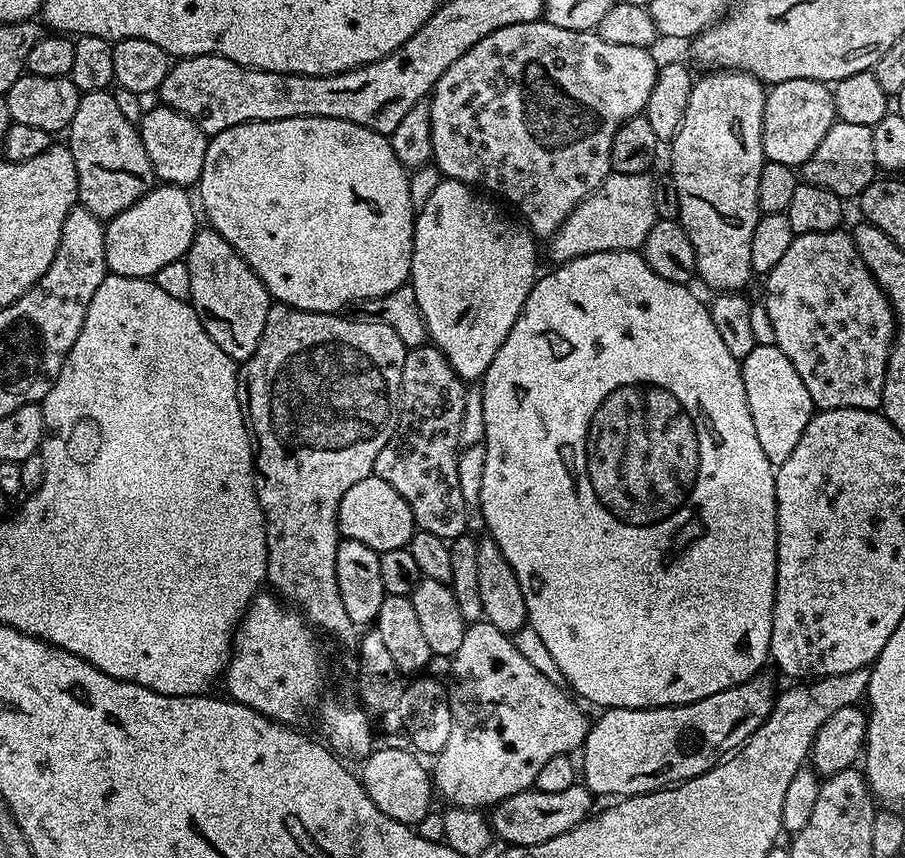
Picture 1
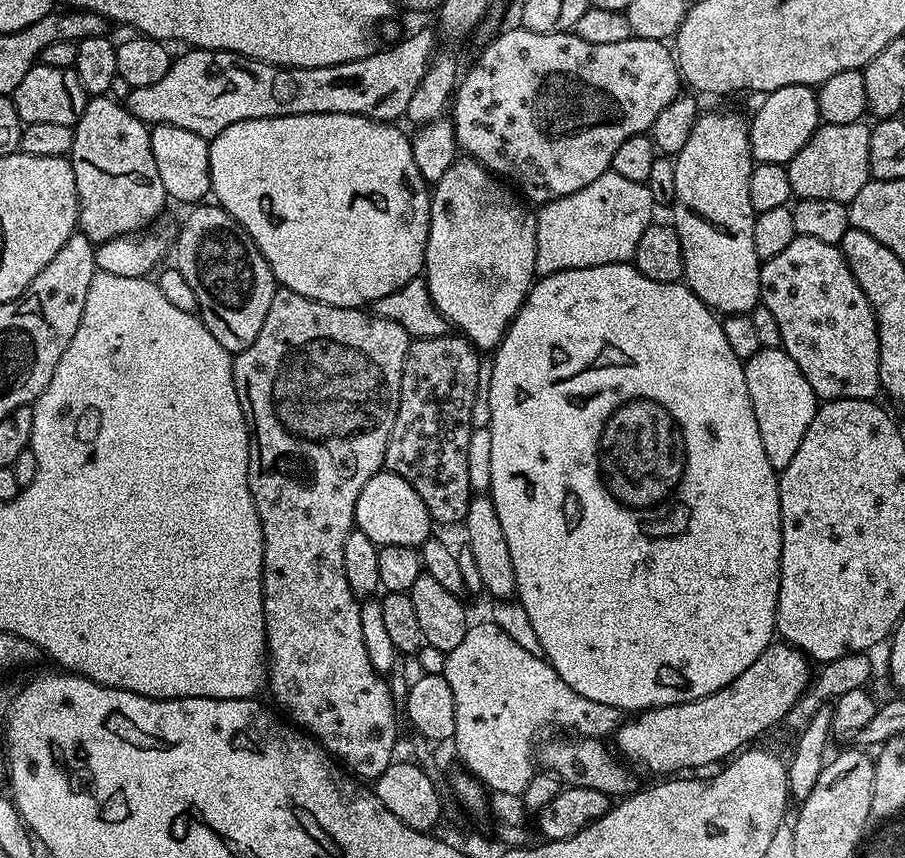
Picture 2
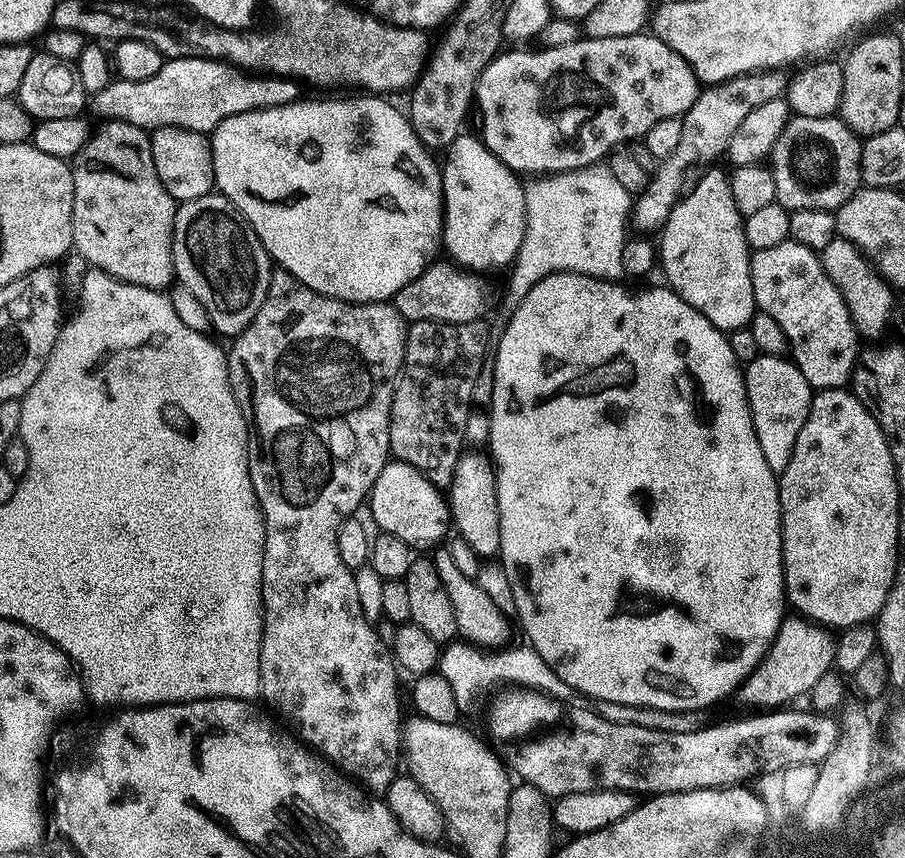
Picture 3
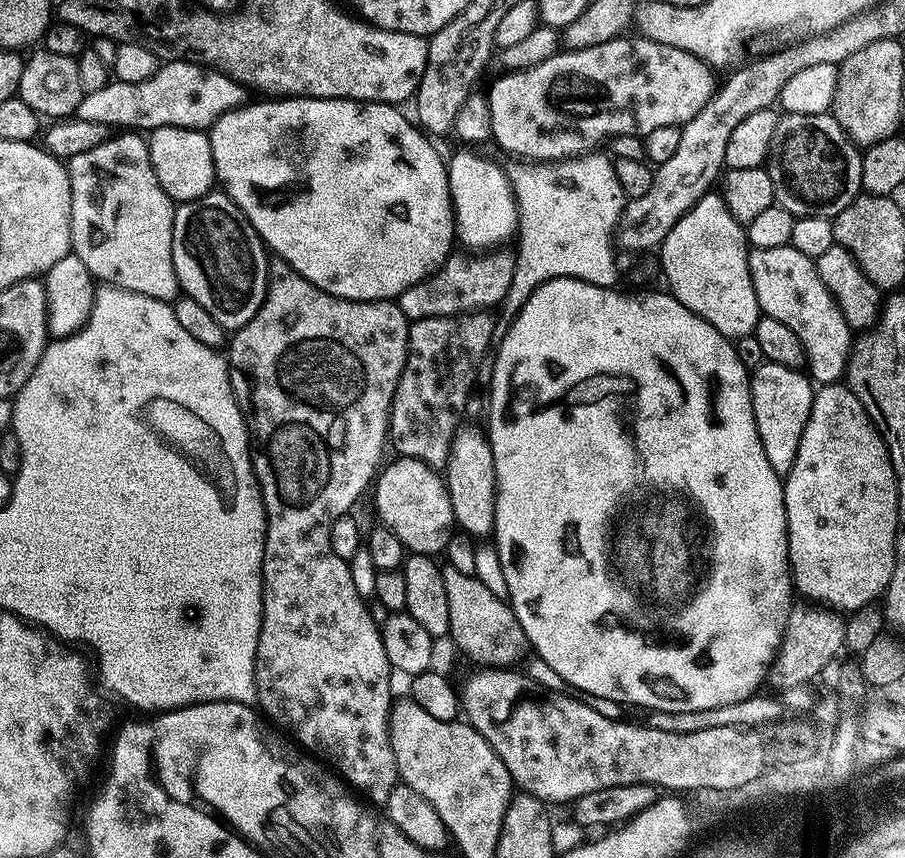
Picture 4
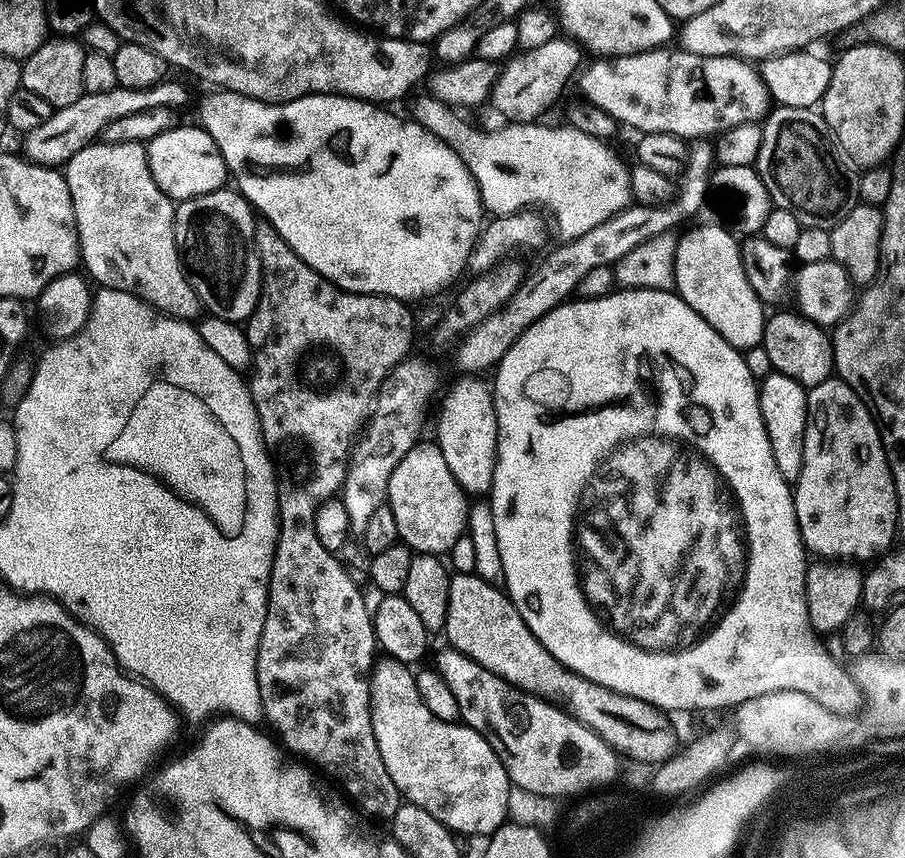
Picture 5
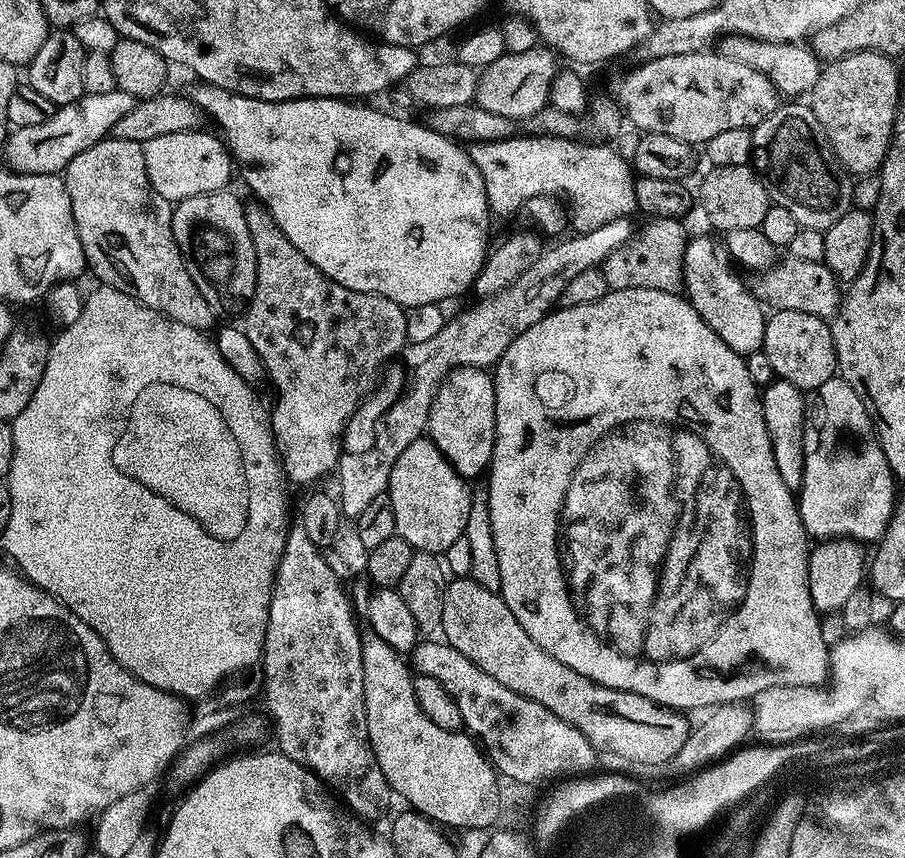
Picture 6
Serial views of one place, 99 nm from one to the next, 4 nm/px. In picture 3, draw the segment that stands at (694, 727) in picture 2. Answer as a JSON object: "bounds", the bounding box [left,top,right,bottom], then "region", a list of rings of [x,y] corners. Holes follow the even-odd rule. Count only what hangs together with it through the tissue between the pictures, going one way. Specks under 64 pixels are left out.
{"bounds":[738,618,834,710],"region":[[[785,618],[780,623],[780,632],[774,638],[772,645],[768,647],[768,652],[760,665],[744,679],[738,689],[741,702],[749,704],[752,710],[779,710],[796,702],[799,696],[807,697],[814,684],[833,667],[834,642],[828,638],[829,633],[811,621],[803,618],[795,619]]]}

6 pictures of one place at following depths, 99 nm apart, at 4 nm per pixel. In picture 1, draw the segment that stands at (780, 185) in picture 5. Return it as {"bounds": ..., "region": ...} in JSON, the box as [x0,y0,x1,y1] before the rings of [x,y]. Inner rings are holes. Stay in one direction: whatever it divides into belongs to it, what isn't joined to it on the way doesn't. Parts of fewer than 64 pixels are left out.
{"bounds":[802,122,878,198],"region":[[[837,122],[826,130],[818,150],[802,165],[802,180],[805,184],[822,186],[841,198],[859,197],[861,192],[877,179],[878,169],[874,162],[874,138],[870,126],[857,126],[854,122]]]}

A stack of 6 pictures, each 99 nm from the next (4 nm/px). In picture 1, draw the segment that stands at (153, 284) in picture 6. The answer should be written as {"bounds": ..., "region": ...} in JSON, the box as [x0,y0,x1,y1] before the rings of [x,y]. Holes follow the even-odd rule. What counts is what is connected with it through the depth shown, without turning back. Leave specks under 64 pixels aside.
{"bounds":[66,91,157,222],"region":[[[111,91],[86,92],[81,95],[78,110],[74,110],[74,118],[66,129],[66,143],[74,154],[74,166],[78,170],[79,203],[99,220],[107,222],[113,216],[122,214],[122,210],[134,206],[134,202],[138,202],[138,198],[142,198],[157,183],[150,158],[146,158],[146,146],[142,146],[139,127],[127,121],[118,110]]]}

